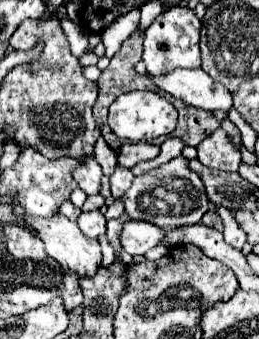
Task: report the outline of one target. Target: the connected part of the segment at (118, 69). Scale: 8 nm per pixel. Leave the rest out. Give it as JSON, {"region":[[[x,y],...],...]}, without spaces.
{"region":[[[137,28],[137,30],[123,42],[121,50],[111,58],[111,64],[101,72],[101,76],[99,76],[99,80],[97,80],[97,84],[99,84],[99,98],[97,98],[97,102],[95,102],[93,114],[95,114],[95,120],[97,120],[99,128],[101,128],[103,138],[105,138],[105,140],[109,142],[109,146],[113,146],[115,150],[123,144],[123,140],[121,140],[119,136],[115,136],[115,132],[107,126],[107,110],[109,110],[111,102],[113,102],[117,96],[121,96],[123,92],[129,92],[129,90],[155,90],[155,88],[157,88],[151,78],[137,74],[135,68],[133,68],[133,64],[141,60],[141,54],[143,54],[143,32]]]}

